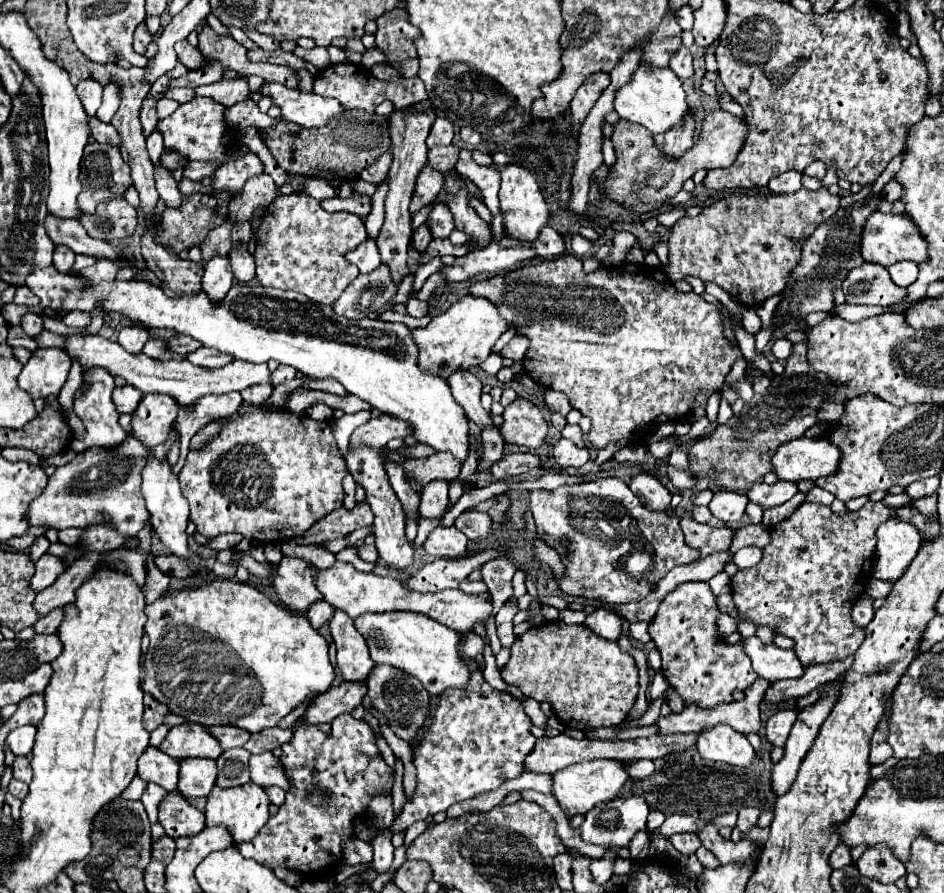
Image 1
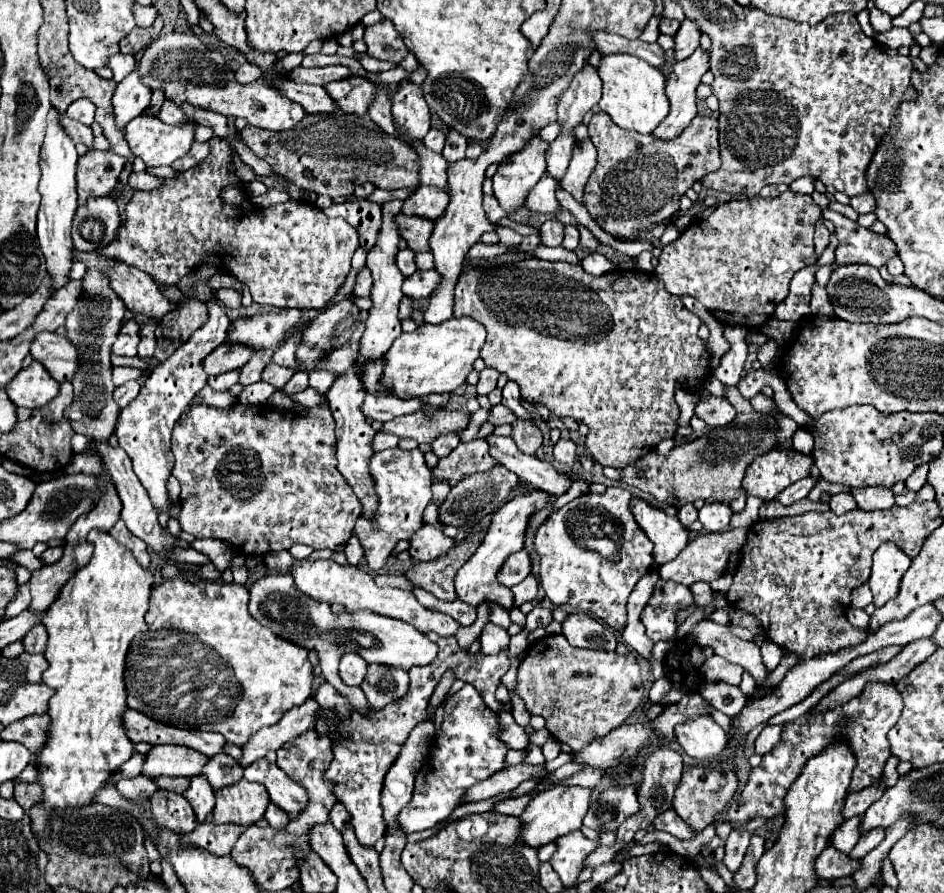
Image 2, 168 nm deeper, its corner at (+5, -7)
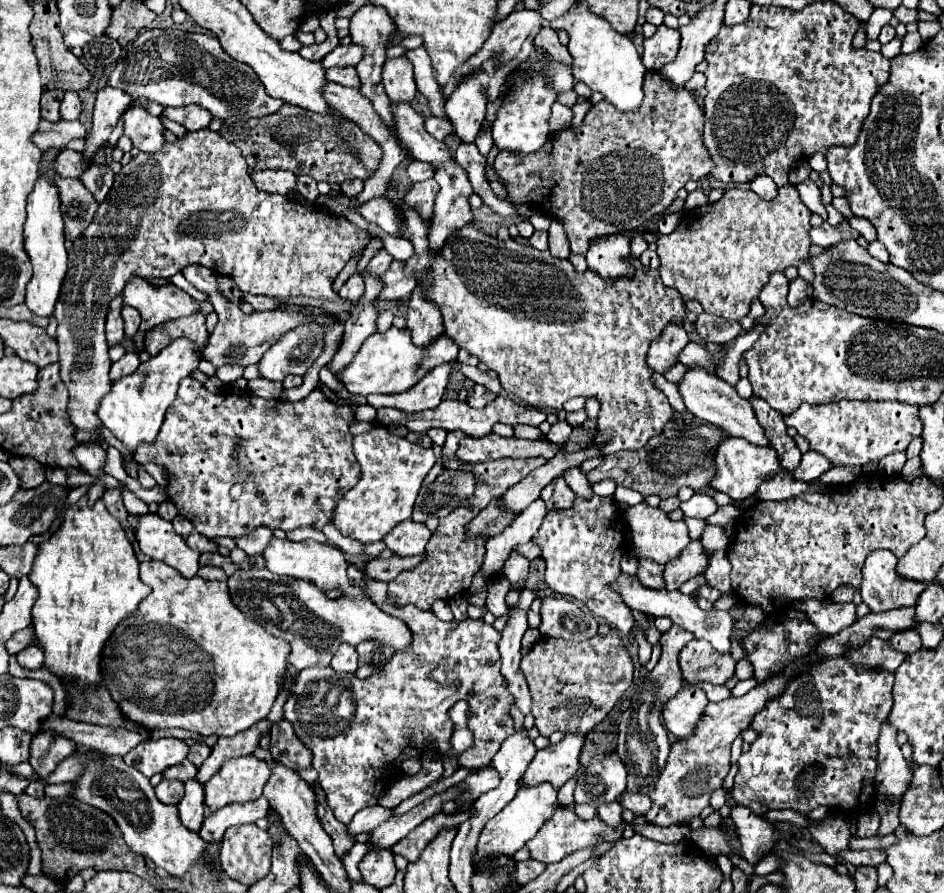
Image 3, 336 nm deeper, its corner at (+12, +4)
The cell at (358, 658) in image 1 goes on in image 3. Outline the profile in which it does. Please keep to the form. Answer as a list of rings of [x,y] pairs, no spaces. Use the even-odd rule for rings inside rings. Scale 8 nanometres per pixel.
[[[340,644],[334,658],[332,658],[332,664],[330,664],[336,672],[354,672],[358,668],[358,654],[356,654],[356,648],[350,646],[350,644]]]

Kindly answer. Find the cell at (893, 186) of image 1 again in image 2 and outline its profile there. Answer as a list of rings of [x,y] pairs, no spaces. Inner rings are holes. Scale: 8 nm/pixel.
[[[863,193],[859,197],[853,197],[851,199],[851,207],[857,211],[857,213],[871,213],[877,209],[877,203],[875,203],[875,197],[873,193]]]

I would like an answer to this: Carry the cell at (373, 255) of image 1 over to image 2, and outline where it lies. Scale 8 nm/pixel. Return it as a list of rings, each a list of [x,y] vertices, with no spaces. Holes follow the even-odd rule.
[[[363,267],[363,269],[357,273],[357,277],[355,277],[355,289],[353,289],[353,293],[355,293],[357,297],[369,297],[371,285],[373,285],[373,281],[371,281],[371,271],[369,271],[367,267]]]

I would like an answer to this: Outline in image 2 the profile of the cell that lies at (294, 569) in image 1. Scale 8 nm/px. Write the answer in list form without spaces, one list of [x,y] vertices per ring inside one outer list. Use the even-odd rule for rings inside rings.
[[[289,573],[285,575],[265,575],[257,579],[251,589],[251,601],[249,611],[251,615],[265,627],[273,629],[283,639],[289,639],[297,645],[303,645],[305,649],[317,649],[319,663],[323,669],[323,677],[327,683],[331,683],[341,693],[341,677],[337,673],[339,657],[347,651],[359,653],[370,665],[387,665],[387,667],[399,667],[403,671],[409,671],[413,665],[425,665],[427,661],[433,661],[437,655],[437,645],[421,631],[417,631],[413,625],[407,625],[403,621],[395,621],[391,617],[383,617],[369,611],[359,613],[331,613],[327,603],[315,601],[301,593],[293,577]]]

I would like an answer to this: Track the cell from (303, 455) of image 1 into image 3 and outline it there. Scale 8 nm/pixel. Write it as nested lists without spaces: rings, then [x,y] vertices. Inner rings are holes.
[[[184,378],[180,382],[176,400],[172,402],[172,406],[168,408],[168,414],[164,416],[162,428],[160,428],[160,436],[156,438],[156,442],[150,442],[148,446],[140,446],[140,450],[136,450],[134,458],[140,464],[146,462],[154,462],[158,466],[164,466],[168,472],[168,498],[170,502],[178,508],[178,514],[184,516],[186,520],[192,522],[192,526],[206,538],[214,540],[220,536],[244,536],[250,530],[254,530],[256,526],[268,526],[268,528],[282,528],[284,532],[294,530],[298,526],[314,526],[318,530],[322,530],[324,524],[330,522],[332,518],[332,510],[336,506],[336,502],[356,486],[356,482],[360,480],[360,464],[354,458],[352,452],[352,434],[348,432],[348,426],[354,422],[354,410],[350,406],[336,406],[330,400],[326,400],[326,396],[320,390],[312,390],[304,400],[298,402],[288,402],[288,400],[266,400],[266,398],[258,398],[252,392],[218,392],[218,394],[210,394],[198,380],[194,378]],[[234,484],[242,484],[242,496],[238,500],[230,498],[230,488]]]

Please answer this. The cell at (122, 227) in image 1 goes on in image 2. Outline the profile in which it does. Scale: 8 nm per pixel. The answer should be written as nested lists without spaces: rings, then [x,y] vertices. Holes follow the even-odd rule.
[[[99,197],[99,199],[89,199],[87,205],[81,205],[75,213],[73,219],[73,247],[79,251],[95,251],[101,249],[103,245],[109,245],[115,239],[117,229],[121,227],[121,213],[117,209],[117,203],[113,197]]]

